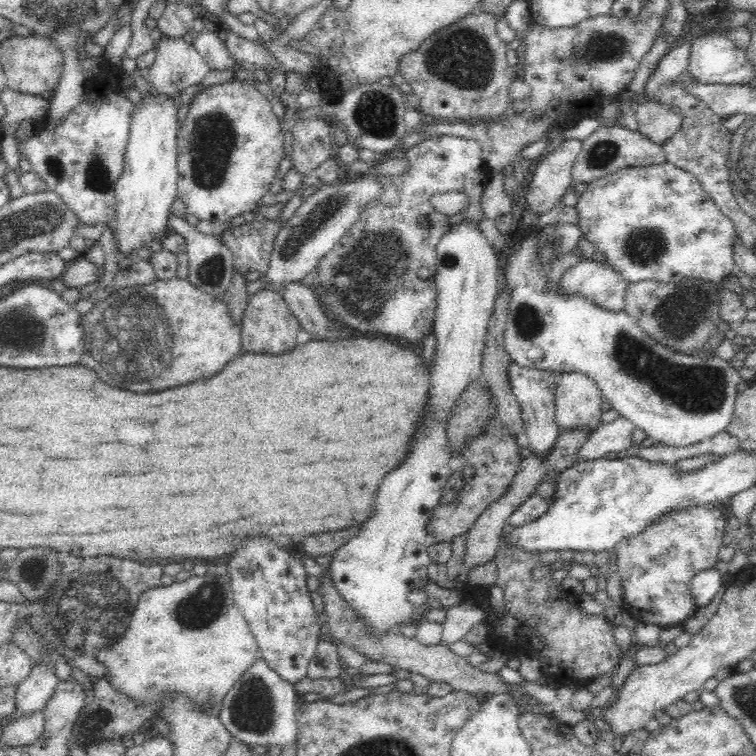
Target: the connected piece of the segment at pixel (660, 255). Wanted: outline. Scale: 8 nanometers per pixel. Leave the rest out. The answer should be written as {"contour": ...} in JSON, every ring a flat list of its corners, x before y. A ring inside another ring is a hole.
{"contour":[[671,162,646,167,630,166,598,178,580,194,575,208,583,237,604,254,609,265,630,283,647,280,675,283,685,278,720,283,736,271,733,252,736,240,740,242,740,235,734,223,722,214,692,174]]}

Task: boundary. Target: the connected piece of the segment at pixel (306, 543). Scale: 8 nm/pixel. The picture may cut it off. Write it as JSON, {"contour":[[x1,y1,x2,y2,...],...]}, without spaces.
{"contour":[[350,526,344,530,336,532,323,532,306,537,300,544,300,550,310,557,316,557,322,554,333,554,342,544,346,544,354,534,358,534,360,526]]}

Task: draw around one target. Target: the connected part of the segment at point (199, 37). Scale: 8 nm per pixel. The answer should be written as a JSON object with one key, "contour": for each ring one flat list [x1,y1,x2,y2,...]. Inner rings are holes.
{"contour":[[219,32,198,33,191,43,211,70,234,68,238,63,231,57]]}

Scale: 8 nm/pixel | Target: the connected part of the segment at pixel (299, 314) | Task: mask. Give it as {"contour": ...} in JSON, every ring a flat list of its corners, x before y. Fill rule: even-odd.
{"contour":[[290,281,276,291,283,296,292,315,313,339,331,341,342,337,338,327,333,325,331,328,332,322,324,314,310,287,300,281]]}

